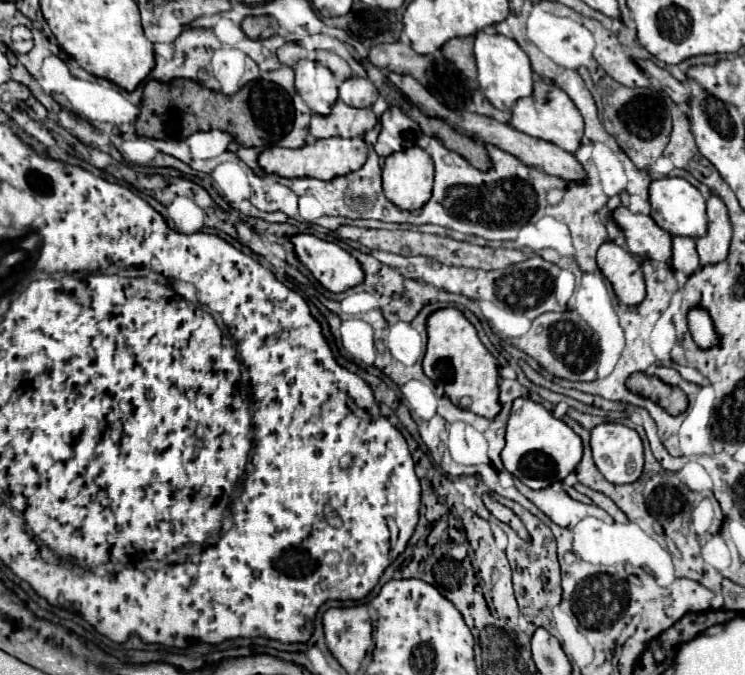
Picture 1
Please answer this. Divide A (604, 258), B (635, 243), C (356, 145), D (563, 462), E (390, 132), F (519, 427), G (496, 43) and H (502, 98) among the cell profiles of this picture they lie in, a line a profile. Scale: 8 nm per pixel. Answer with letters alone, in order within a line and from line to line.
A
B
C
D F
E
G H

